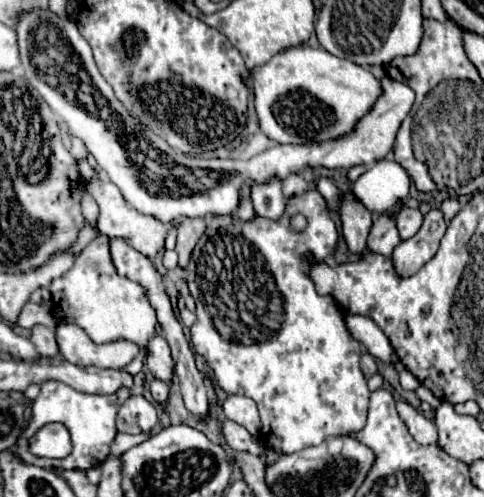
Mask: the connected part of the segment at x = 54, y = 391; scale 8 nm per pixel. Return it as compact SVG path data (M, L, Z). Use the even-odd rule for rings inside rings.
M46 381L40 385L40 395L38 399L32 403L32 417L28 421L28 427L20 433L18 441L16 441L16 453L24 463L32 463L32 465L40 465L46 469L90 469L90 467L98 467L110 453L110 445L112 439L116 435L116 397L100 397L100 395L88 395L88 393L80 393L74 391L70 385L64 383L56 383L56 381ZM46 423L62 423L72 437L72 453L62 459L62 461L54 461L54 459L42 459L42 457L34 457L28 451L28 437L32 433L38 431L38 427L46 425Z

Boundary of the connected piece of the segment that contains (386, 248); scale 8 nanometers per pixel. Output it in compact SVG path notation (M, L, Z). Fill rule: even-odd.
M414 199L408 201L398 201L392 211L380 213L376 215L372 229L370 229L370 237L368 237L368 251L372 253L380 253L380 255L390 255L394 251L394 247L402 241L396 229L396 213L400 213L402 207L416 207L418 203Z

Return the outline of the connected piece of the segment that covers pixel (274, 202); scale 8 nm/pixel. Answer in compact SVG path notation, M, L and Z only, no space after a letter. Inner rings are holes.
M270 177L266 183L250 185L250 199L254 203L254 211L260 217L276 219L284 213L284 195L282 183L276 177Z

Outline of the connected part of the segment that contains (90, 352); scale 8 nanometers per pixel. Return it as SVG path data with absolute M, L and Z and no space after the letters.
M60 323L56 327L56 339L60 345L60 355L74 365L94 365L102 369L122 369L126 367L140 351L132 341L112 341L98 345L94 343L84 329L70 323Z

